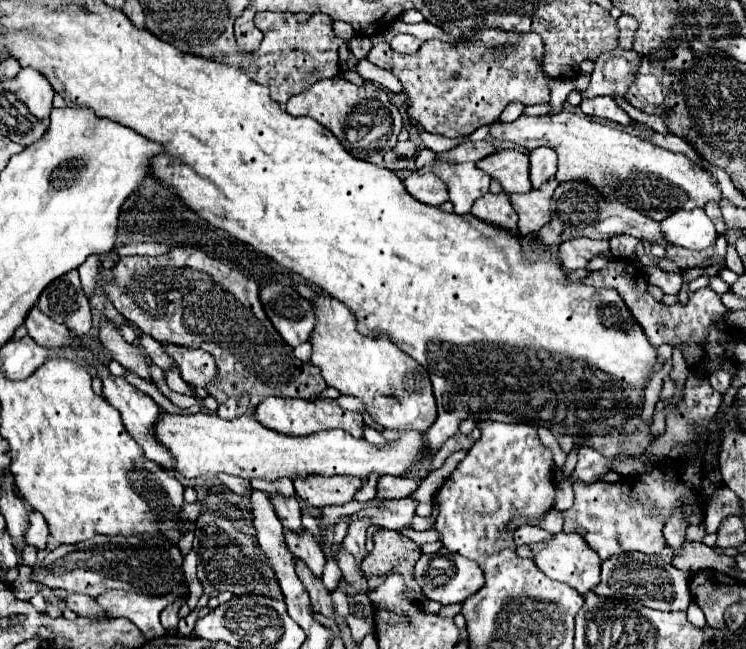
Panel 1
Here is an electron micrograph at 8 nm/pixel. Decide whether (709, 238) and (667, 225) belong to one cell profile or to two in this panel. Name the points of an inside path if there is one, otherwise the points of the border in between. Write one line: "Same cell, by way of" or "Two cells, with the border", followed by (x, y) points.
Same cell, by way of (688, 233)

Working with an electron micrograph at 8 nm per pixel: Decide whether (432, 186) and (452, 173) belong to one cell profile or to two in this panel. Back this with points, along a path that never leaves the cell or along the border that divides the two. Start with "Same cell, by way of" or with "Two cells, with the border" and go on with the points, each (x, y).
Two cells, with the border (420, 171), (421, 174), (432, 172), (432, 174), (436, 174), (441, 179), (441, 182), (445, 184), (445, 186), (447, 187), (449, 193), (449, 201)

